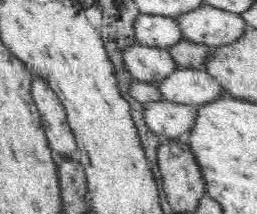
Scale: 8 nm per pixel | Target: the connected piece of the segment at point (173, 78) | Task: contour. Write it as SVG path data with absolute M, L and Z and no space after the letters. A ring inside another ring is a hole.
M175 69L167 78L162 78L154 84L165 100L196 107L215 100L217 97L227 95L221 85L206 70Z

